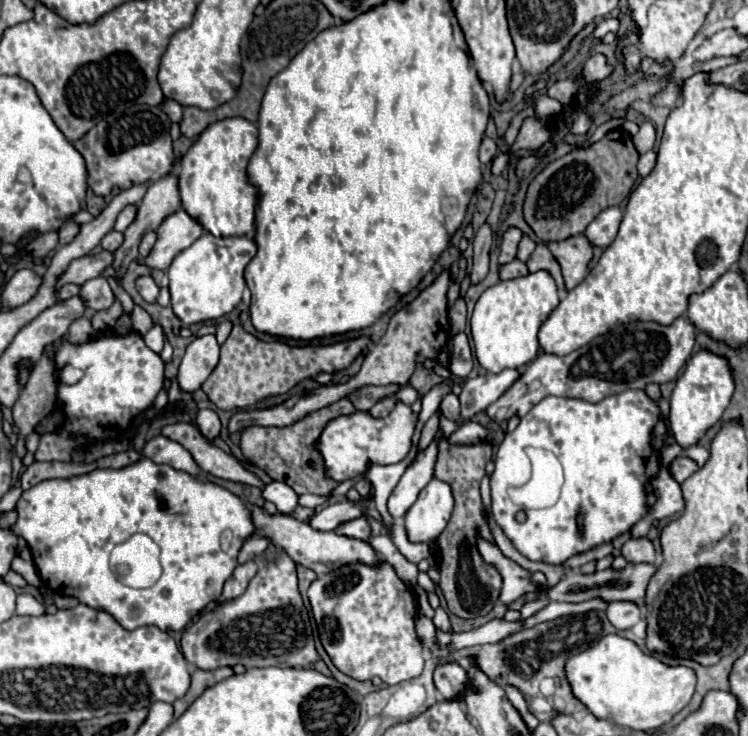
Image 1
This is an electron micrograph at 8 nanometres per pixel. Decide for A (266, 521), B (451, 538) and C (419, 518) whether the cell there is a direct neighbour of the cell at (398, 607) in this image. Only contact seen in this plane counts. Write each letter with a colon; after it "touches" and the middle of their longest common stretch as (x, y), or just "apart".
A: touches (352, 563)
B: apart
C: apart

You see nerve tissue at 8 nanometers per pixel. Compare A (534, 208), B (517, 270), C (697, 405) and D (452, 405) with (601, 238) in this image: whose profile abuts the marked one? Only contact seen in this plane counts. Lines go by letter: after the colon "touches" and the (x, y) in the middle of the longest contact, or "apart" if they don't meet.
A: touches (597, 215)
B: apart
C: apart
D: apart

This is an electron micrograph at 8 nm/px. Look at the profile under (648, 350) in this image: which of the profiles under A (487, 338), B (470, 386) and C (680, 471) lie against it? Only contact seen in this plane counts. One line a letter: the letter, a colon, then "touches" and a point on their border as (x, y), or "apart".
A: touches (534, 359)
B: touches (501, 394)
C: apart

